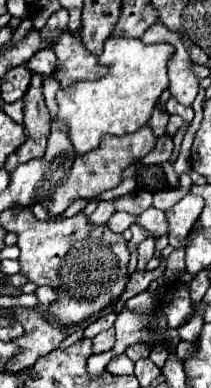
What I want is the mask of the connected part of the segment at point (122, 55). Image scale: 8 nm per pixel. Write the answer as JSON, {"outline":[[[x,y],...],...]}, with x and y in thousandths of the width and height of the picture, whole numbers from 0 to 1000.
{"outline":[[[521,93],[474,144],[483,165],[531,165],[512,191],[464,206],[398,206],[275,232],[265,314],[313,325],[322,356],[379,402],[464,381],[483,351],[588,351],[645,340],[711,309],[739,258],[768,232],[796,227],[787,160],[815,144],[815,129],[806,113],[682,113],[645,98]]]}

